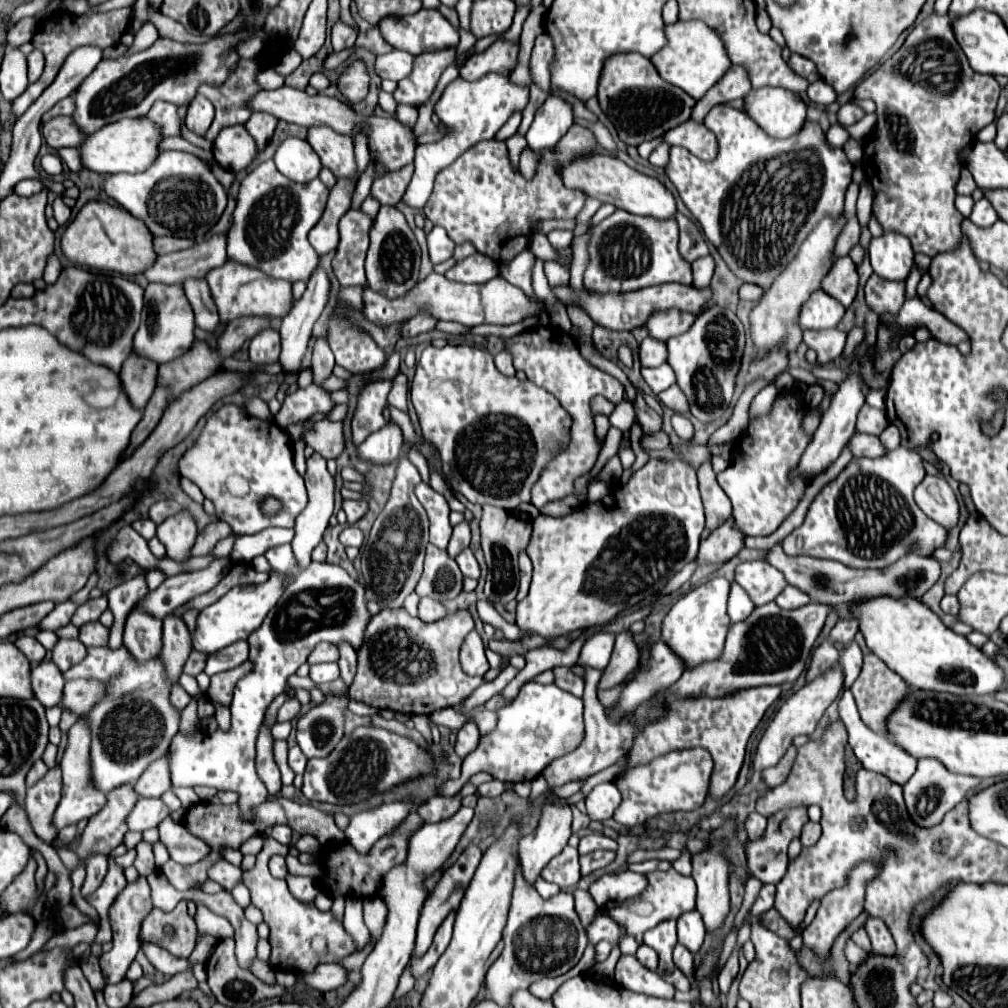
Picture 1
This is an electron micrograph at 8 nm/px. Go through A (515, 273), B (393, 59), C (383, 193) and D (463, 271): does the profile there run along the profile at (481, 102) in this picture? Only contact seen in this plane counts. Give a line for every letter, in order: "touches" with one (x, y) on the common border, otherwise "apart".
A: apart
B: apart
C: touches (409, 181)
D: apart

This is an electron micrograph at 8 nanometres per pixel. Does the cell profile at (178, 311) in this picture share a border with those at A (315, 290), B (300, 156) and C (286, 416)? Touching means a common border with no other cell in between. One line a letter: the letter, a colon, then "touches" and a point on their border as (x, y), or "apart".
A: apart
B: apart
C: apart

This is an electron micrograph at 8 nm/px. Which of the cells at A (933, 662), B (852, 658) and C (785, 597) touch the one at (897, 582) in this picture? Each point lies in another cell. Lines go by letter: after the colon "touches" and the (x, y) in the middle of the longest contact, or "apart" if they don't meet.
A: touches (885, 594)
B: apart
C: touches (801, 590)

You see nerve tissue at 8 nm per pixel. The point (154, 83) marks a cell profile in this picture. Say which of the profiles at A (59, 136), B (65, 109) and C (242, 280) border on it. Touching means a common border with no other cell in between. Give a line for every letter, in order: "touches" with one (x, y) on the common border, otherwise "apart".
A: touches (78, 125)
B: touches (75, 105)
C: apart

